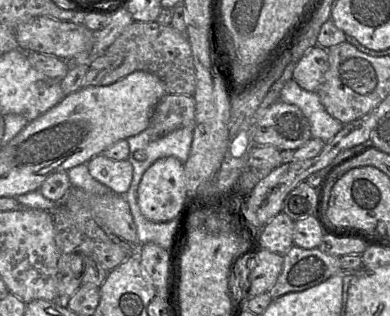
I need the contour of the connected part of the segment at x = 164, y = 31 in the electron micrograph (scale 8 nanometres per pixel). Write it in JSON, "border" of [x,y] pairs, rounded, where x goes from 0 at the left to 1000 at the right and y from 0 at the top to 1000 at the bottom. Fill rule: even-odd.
{"border":[[[341,66],[267,168],[318,168],[318,190],[310,206],[264,244],[256,272],[290,266],[344,225],[374,225],[418,256],[428,297],[495,304],[500,294],[500,218],[485,130],[472,104],[438,79],[413,79],[400,66]]]}

